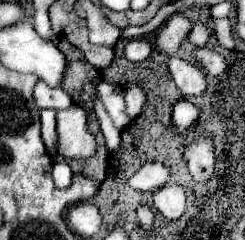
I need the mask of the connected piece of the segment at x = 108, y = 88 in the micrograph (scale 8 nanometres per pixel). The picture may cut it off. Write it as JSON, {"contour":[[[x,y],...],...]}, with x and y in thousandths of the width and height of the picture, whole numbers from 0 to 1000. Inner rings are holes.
{"contour":[[[412,333],[396,358],[396,388],[465,525],[473,529],[482,508],[502,508],[498,517],[514,533],[535,496],[514,475],[510,379],[490,358],[465,358],[465,350]]]}

